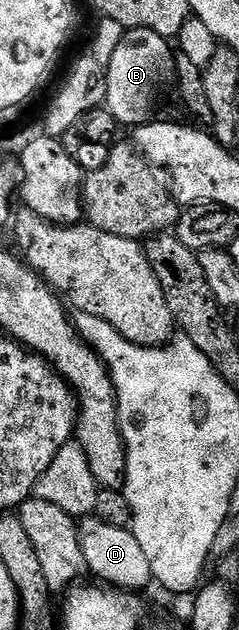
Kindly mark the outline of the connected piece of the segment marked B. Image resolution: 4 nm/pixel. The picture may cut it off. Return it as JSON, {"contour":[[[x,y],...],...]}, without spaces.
{"contour":[[[145,28],[127,29],[118,42],[114,54],[110,54],[110,62],[106,66],[106,98],[104,104],[110,114],[114,114],[117,125],[135,126],[149,123],[153,119],[152,111],[156,108],[156,99],[167,84],[176,79],[176,62],[174,48],[169,37],[154,34],[154,30]]]}

